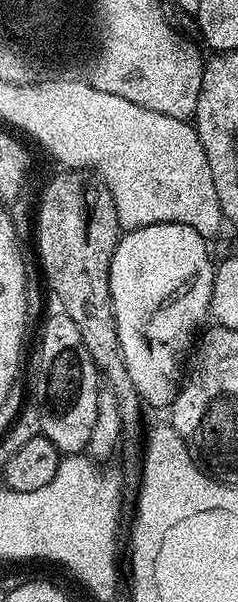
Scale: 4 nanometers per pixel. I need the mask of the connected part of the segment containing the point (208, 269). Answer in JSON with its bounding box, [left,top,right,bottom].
[110,222,214,407]

